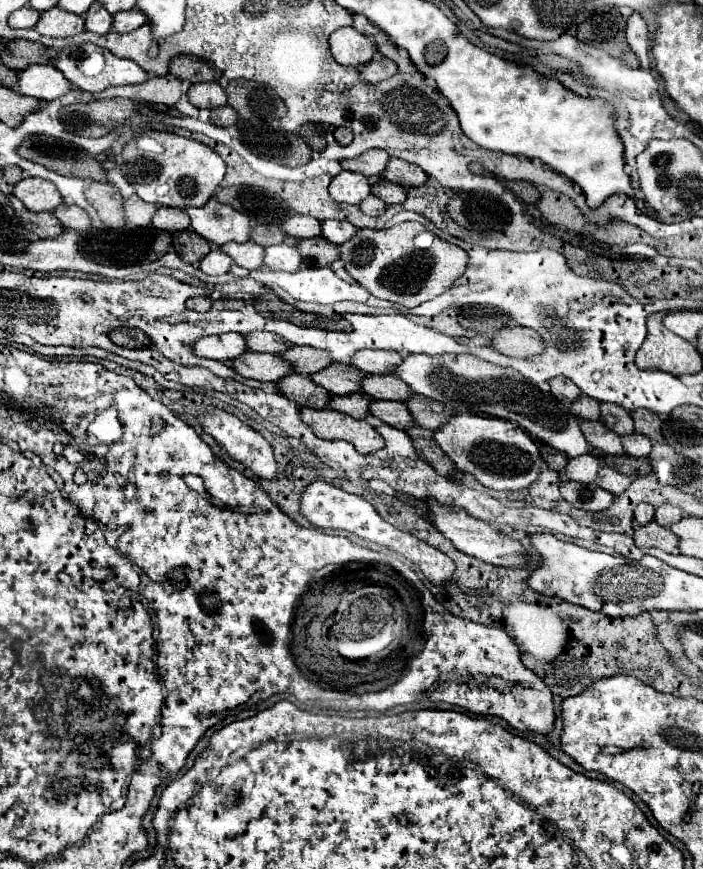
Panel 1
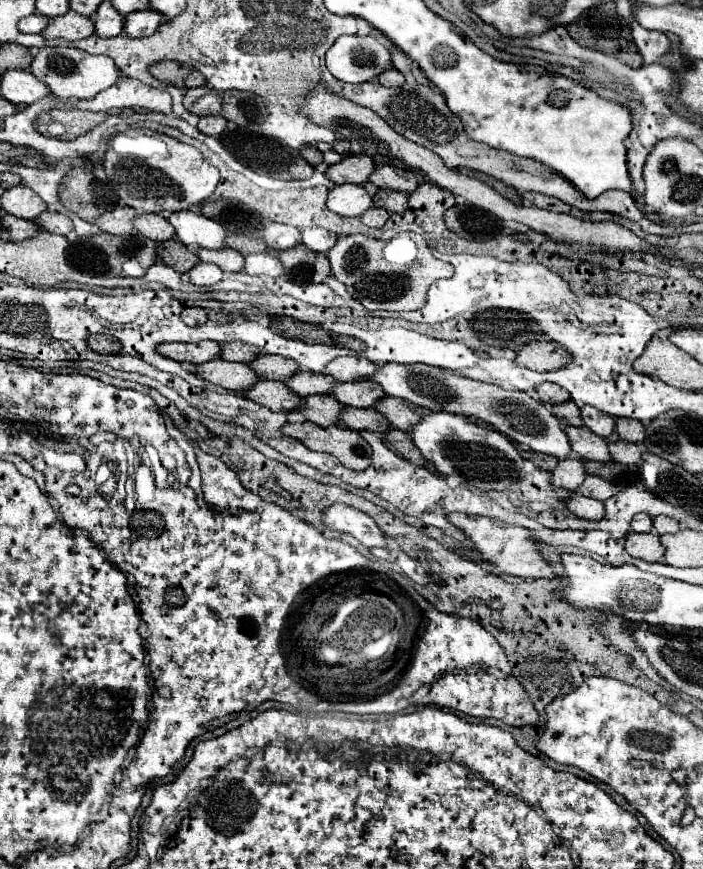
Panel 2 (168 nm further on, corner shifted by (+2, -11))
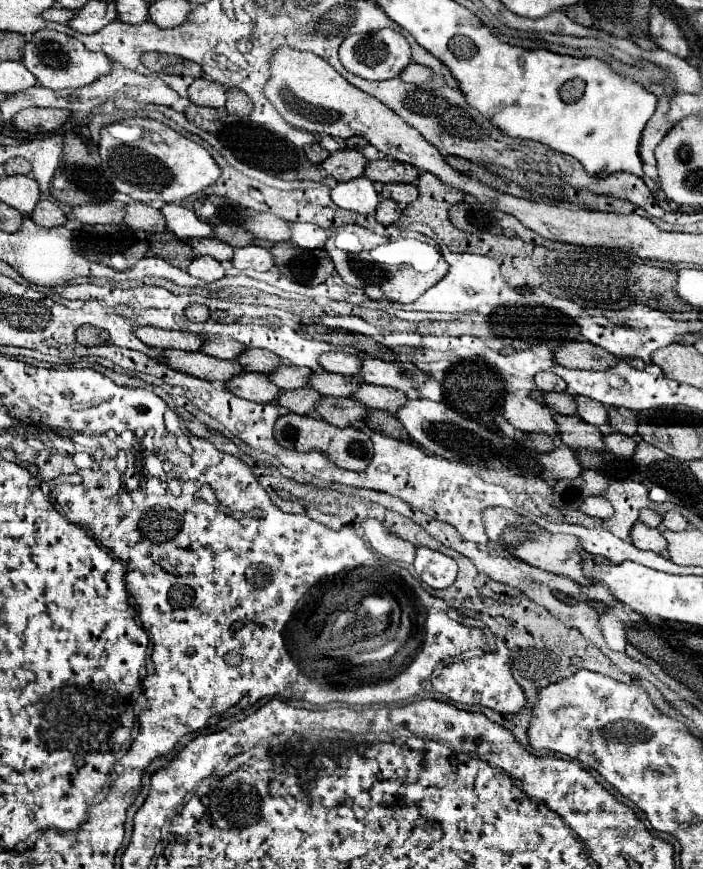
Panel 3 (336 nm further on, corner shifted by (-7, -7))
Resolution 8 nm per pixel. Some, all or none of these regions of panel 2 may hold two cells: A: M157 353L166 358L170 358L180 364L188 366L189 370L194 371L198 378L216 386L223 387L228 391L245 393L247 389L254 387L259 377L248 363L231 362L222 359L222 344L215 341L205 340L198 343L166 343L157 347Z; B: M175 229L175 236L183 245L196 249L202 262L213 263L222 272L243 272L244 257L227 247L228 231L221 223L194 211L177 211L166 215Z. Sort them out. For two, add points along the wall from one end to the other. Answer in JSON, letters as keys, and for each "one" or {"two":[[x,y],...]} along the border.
{"A":{"two":[[220,358],[213,358],[200,364],[187,365]]},"B":{"two":[[226,247],[211,249],[196,249]]}}

